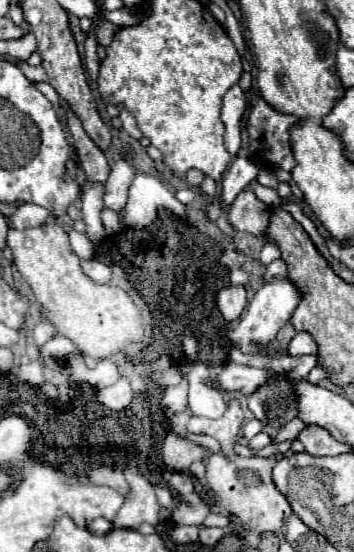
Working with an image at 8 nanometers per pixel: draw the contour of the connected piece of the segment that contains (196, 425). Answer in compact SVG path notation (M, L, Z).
M231 402L227 412L223 414L223 418L207 420L204 417L192 416L187 429L189 432L202 432L217 438L217 442L221 444L223 456L233 460L237 456L235 446L237 446L237 440L239 440L241 426L243 426L243 410L239 408L237 402Z

